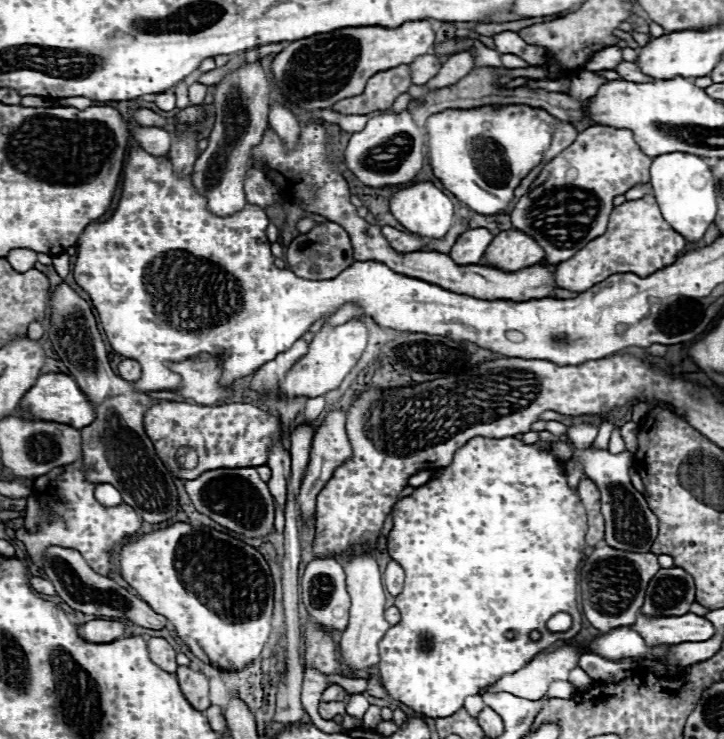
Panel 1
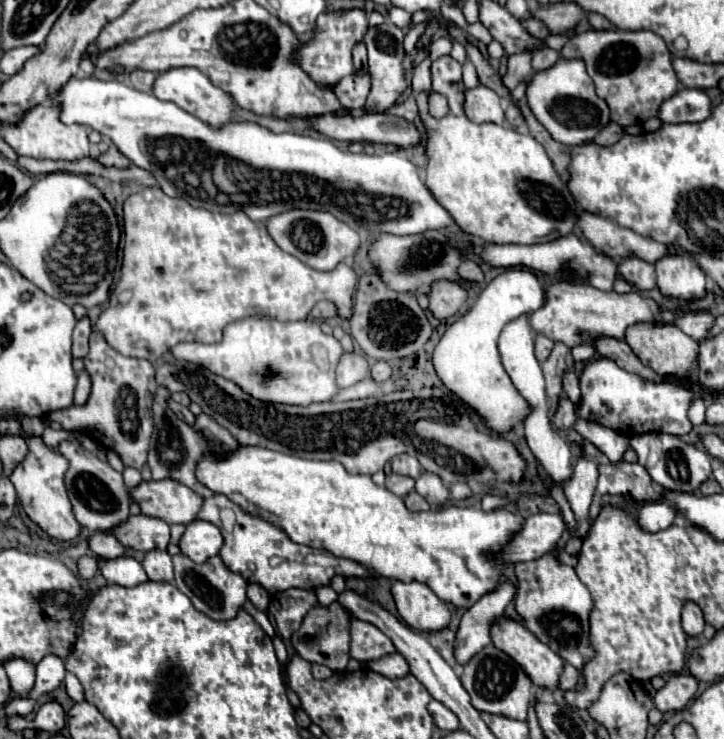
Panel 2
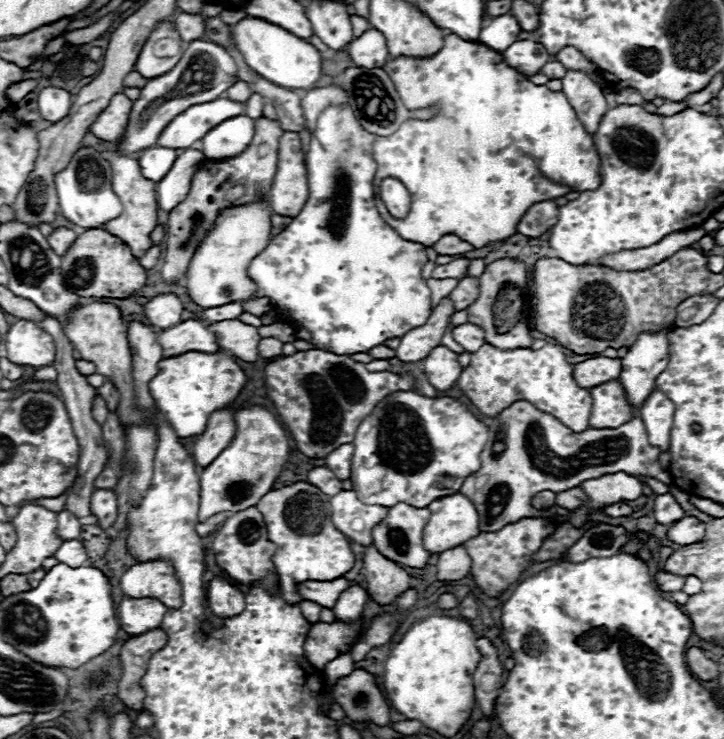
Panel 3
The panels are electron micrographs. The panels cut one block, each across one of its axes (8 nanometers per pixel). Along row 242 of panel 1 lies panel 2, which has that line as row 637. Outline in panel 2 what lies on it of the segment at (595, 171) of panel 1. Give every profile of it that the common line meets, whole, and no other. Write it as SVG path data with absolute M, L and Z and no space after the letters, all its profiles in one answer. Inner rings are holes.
M556 552L542 556L542 560L518 562L514 568L518 578L516 612L522 616L526 628L530 628L530 632L558 652L562 660L582 670L586 660L590 660L594 654L588 646L588 616L592 608L592 596L588 588L578 580L574 568L556 560Z

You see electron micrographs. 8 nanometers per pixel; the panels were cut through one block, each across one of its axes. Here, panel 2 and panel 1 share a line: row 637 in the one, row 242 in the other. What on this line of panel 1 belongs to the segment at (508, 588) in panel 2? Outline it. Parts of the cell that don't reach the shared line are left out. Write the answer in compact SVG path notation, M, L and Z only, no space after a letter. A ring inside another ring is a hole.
M470 228L466 230L456 244L452 246L450 258L458 264L470 264L470 262L480 262L484 256L484 250L492 242L492 234L486 228Z

